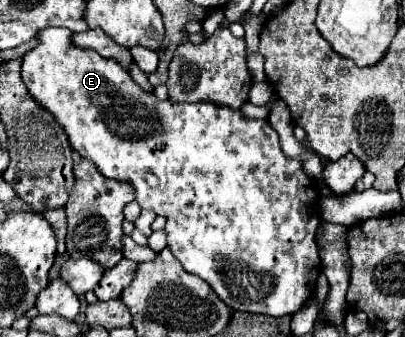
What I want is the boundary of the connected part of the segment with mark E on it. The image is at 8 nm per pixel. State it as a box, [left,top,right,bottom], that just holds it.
[23,27,321,317]

